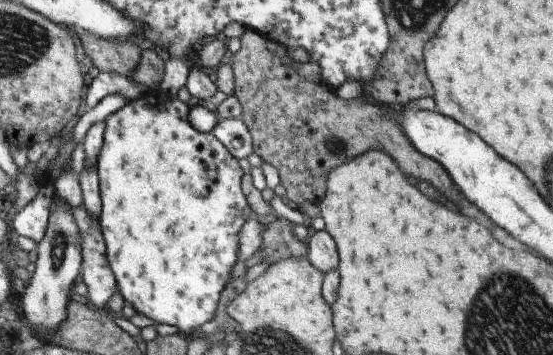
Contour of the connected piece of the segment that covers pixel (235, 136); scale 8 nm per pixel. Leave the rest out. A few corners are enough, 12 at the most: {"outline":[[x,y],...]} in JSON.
{"outline":[[221,118],[211,133],[237,160],[252,152],[241,119]]}

